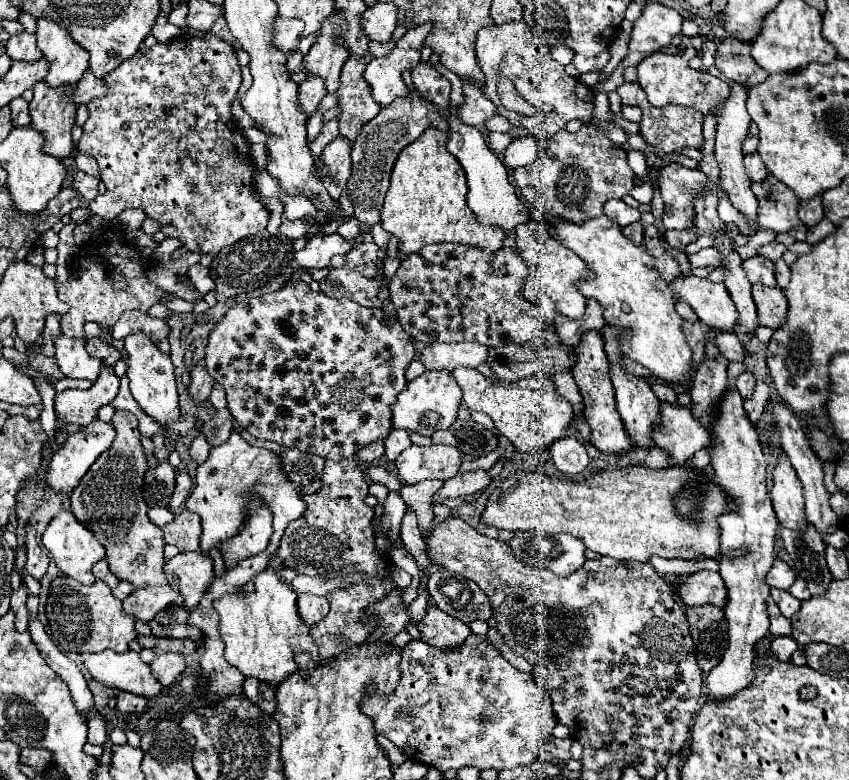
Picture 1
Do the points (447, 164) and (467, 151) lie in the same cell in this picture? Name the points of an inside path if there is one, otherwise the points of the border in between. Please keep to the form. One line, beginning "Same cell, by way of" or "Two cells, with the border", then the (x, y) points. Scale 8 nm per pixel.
Two cells, with the border (447, 134), (449, 137), (447, 142), (448, 151), (458, 159), (466, 174), (469, 189), (466, 195), (466, 203), (473, 213)

